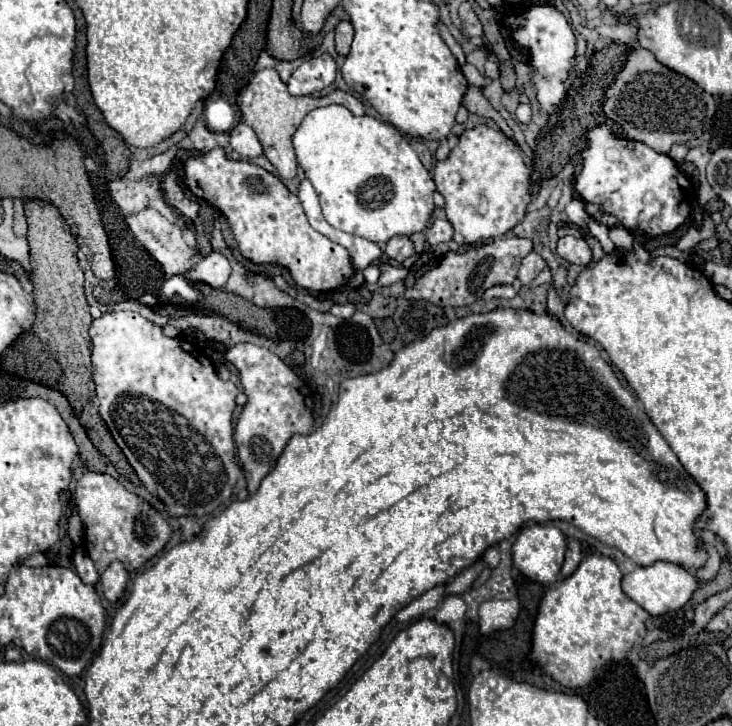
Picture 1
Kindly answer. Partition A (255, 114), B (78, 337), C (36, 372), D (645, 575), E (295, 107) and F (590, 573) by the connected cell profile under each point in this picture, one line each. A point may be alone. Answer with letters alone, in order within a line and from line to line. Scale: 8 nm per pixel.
A E
B C
D
F

